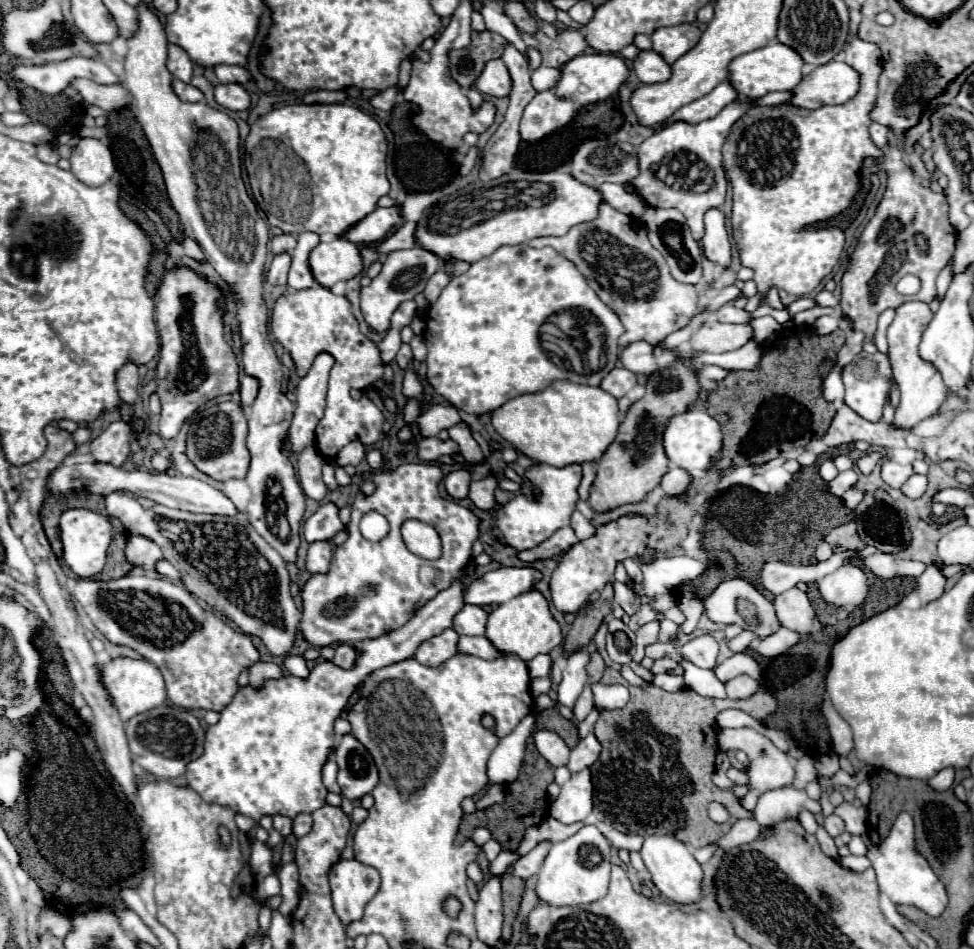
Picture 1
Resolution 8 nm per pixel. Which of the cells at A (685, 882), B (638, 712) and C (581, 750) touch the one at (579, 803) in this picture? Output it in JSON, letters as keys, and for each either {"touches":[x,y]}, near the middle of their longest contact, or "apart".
{"A":"apart","B":{"touches":[593,788]},"C":{"touches":[582,769]}}

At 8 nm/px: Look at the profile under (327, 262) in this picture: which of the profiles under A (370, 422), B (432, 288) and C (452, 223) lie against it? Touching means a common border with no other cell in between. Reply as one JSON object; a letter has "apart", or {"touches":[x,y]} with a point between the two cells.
{"A":{"touches":[324,286]},"B":"apart","C":"apart"}

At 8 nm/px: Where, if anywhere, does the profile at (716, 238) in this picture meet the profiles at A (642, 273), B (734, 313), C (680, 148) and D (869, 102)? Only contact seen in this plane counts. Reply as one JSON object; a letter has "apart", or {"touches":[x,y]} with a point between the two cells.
{"A":"apart","B":"apart","C":{"touches":[703,218]},"D":{"touches":[730,236]}}

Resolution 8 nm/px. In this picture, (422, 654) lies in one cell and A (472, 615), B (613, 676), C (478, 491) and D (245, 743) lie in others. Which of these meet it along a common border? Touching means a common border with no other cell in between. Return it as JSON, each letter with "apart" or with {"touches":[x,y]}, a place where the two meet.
{"A":{"touches":[455,630]},"B":"apart","C":"apart","D":{"touches":[430,639]}}

